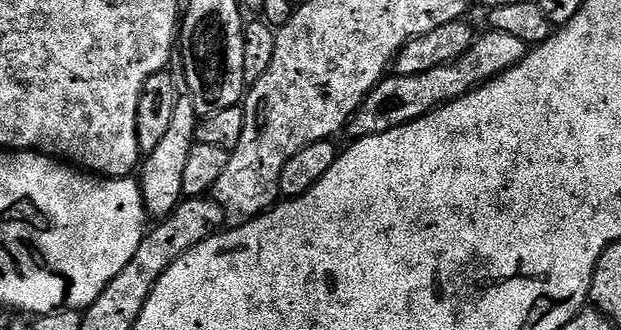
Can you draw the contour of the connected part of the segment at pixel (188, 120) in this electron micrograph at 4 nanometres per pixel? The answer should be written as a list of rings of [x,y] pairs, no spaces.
[[[173,61],[170,62],[167,70],[171,81],[175,81],[175,89],[181,94],[178,94],[175,101],[171,126],[168,127],[166,135],[159,140],[157,148],[147,152],[139,167],[139,182],[145,214],[153,221],[166,219],[181,203],[183,198],[183,172],[185,166],[187,166],[187,157],[190,155],[197,138],[197,124],[199,122],[195,101],[191,101],[191,97],[188,93],[185,93],[187,92],[185,66],[179,61]]]

